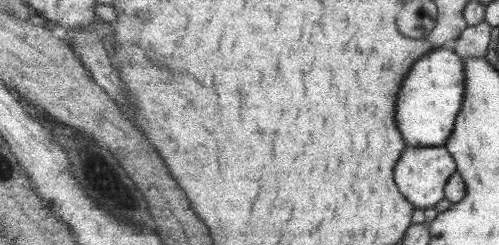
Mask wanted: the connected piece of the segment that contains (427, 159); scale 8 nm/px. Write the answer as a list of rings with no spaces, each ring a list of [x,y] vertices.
[[[408,146],[402,158],[396,165],[395,181],[411,203],[418,209],[434,208],[439,201],[446,198],[444,192],[447,182],[458,173],[458,163],[455,161],[447,146],[441,147],[413,147]]]

